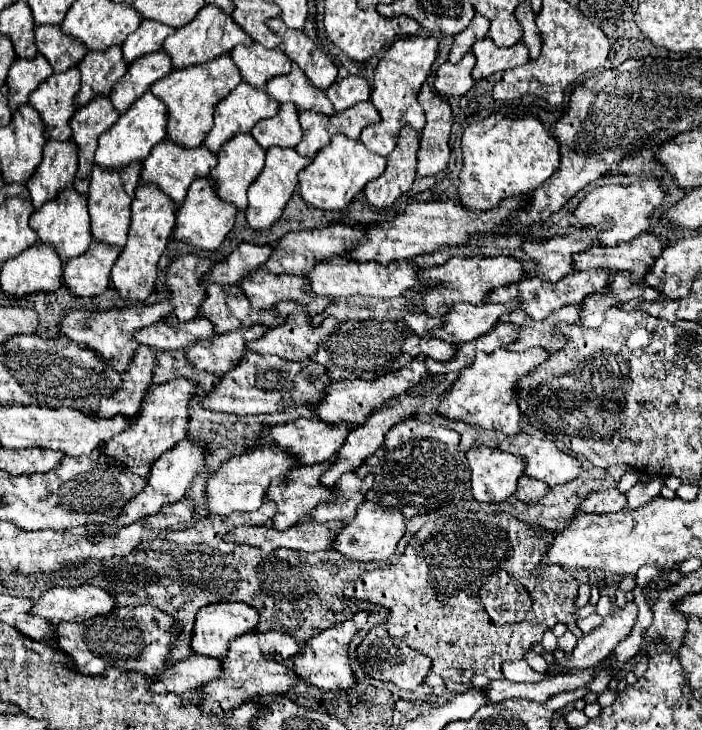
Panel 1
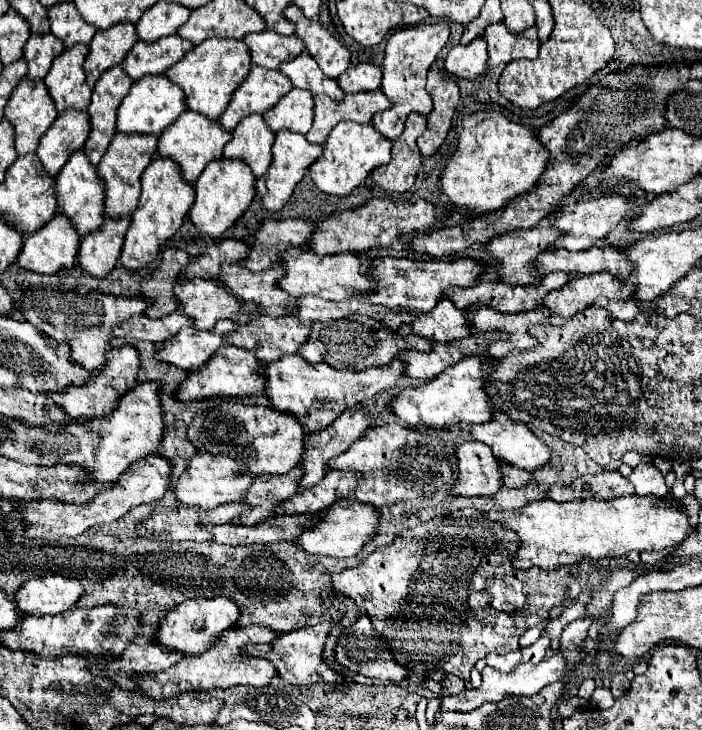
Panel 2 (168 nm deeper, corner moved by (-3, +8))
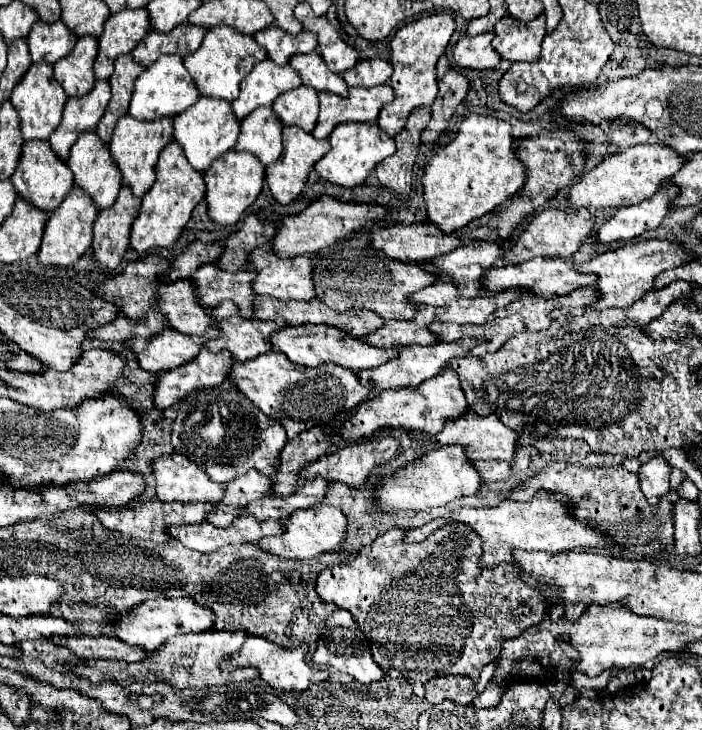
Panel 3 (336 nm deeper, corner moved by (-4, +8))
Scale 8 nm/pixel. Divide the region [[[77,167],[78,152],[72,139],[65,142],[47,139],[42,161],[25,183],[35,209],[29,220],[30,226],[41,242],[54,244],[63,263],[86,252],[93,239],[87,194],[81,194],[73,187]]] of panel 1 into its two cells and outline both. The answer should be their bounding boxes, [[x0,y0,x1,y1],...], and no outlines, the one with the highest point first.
[[25,139,78,209],[30,187,92,263]]

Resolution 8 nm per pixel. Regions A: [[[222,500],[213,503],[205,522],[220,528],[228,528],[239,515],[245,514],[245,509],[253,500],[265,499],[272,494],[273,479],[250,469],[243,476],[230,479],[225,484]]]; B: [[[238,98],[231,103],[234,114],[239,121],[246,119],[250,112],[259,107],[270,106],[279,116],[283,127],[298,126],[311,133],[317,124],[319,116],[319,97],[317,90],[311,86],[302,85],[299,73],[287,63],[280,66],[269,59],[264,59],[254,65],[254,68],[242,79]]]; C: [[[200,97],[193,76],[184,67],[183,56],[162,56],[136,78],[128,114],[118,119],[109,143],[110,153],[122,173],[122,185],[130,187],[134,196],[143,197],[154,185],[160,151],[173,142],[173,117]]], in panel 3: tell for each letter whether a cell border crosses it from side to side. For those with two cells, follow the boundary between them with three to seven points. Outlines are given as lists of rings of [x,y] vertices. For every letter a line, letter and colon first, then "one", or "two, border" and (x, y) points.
A: one
B: two, border (303, 85), (282, 93), (271, 104), (271, 107)
C: two, border (128, 114), (144, 121), (155, 121), (160, 118), (172, 117)

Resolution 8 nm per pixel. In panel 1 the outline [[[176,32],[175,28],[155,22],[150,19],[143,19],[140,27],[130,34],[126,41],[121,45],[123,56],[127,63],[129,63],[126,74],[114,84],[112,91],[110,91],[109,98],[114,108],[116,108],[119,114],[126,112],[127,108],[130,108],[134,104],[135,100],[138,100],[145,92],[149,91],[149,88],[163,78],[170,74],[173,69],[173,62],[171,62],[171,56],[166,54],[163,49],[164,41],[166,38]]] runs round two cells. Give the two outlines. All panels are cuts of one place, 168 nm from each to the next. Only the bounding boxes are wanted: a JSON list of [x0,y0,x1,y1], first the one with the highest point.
[[121,19,176,63],[109,49,173,114]]

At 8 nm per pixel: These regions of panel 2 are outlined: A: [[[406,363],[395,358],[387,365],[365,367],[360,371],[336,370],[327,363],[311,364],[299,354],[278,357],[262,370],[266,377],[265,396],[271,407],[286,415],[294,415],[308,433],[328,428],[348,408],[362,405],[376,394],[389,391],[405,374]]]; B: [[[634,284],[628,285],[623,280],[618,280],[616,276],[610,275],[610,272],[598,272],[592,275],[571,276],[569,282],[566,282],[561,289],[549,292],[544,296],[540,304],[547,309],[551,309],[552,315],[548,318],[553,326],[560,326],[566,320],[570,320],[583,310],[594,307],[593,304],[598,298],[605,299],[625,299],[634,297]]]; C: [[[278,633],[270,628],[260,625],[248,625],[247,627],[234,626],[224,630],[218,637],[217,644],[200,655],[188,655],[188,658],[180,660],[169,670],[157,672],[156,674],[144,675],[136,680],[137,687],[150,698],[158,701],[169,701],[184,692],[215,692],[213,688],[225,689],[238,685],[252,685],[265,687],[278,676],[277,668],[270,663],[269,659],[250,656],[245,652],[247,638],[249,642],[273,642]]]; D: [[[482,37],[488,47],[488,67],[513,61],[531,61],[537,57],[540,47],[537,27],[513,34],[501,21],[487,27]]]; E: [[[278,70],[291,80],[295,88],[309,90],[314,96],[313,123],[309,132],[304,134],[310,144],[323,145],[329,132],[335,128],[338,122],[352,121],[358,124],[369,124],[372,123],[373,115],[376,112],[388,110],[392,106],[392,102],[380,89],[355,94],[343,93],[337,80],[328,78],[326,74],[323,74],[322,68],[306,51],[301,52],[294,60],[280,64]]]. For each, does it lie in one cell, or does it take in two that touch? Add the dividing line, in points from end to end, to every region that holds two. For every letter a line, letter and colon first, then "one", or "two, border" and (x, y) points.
A: one
B: one
C: one
D: one
E: two, border (345, 94), (338, 101), (324, 94), (317, 94), (314, 97)

